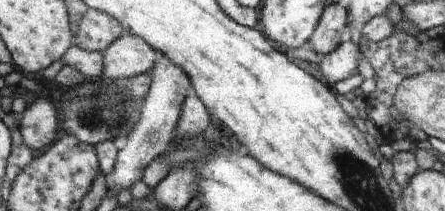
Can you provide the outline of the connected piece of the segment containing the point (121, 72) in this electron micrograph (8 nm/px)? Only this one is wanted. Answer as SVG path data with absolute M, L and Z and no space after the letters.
M127 33L103 53L105 71L102 79L114 82L121 78L134 78L152 69L153 48L141 37Z

